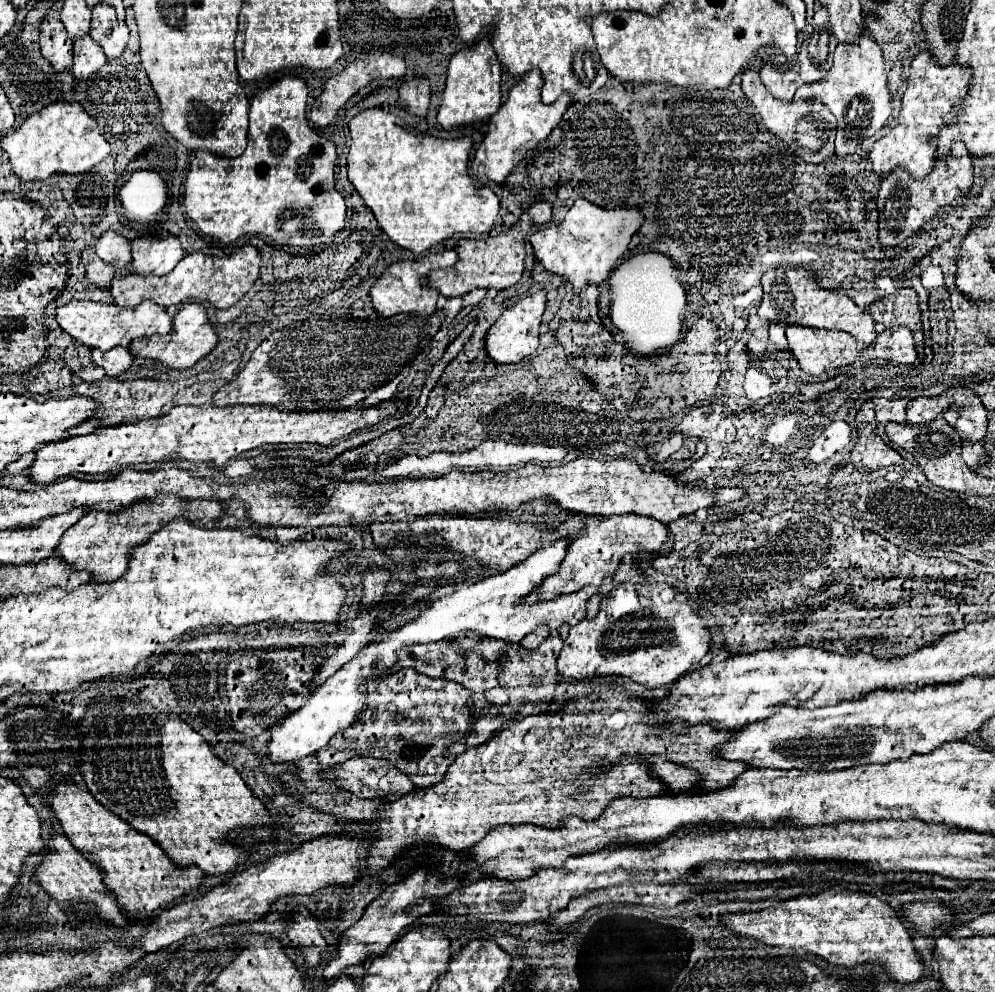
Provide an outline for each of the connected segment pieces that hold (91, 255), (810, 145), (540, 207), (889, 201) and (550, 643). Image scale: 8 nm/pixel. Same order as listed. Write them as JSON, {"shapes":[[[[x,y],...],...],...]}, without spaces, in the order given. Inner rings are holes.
{"shapes":[[[[86,247],[82,251],[82,263],[86,267],[86,279],[92,285],[100,289],[110,289],[110,283],[114,279],[114,267],[108,267],[108,263],[100,261],[94,247]]],[[[748,69],[742,75],[742,91],[758,107],[766,129],[772,135],[776,135],[780,141],[784,141],[784,143],[796,141],[796,143],[800,143],[800,147],[808,149],[810,153],[818,153],[820,149],[824,149],[824,155],[822,155],[824,161],[834,155],[836,119],[820,101],[806,101],[806,103],[784,103],[784,101],[778,101],[766,91],[766,87],[762,85],[756,69]]],[[[546,201],[534,203],[528,211],[522,213],[520,221],[508,229],[506,233],[488,237],[488,239],[460,239],[458,241],[458,263],[454,267],[448,269],[440,269],[440,271],[430,271],[428,275],[428,283],[430,287],[438,289],[444,297],[456,297],[456,295],[466,295],[474,289],[508,289],[514,283],[520,281],[522,273],[524,273],[524,241],[526,235],[532,231],[532,227],[540,227],[544,223],[548,223],[552,217],[552,205]]],[[[964,143],[952,145],[952,159],[950,163],[936,161],[934,171],[924,179],[912,179],[904,167],[896,167],[896,171],[888,177],[884,177],[878,193],[878,213],[880,213],[880,229],[878,229],[878,241],[884,247],[896,247],[916,231],[924,227],[932,217],[942,213],[944,205],[956,205],[960,199],[964,199],[974,185],[974,171],[972,171],[972,157],[968,155]]],[[[550,633],[548,639],[532,651],[532,673],[542,673],[542,683],[554,683],[556,687],[556,655],[562,649],[558,633]]]]}

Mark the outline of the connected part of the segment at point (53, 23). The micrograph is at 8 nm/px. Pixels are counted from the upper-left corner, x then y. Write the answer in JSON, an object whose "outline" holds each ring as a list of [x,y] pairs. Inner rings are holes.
{"outline":[[[56,1],[40,27],[40,51],[56,73],[68,71],[72,67],[72,39],[60,23],[60,9],[62,5]]]}

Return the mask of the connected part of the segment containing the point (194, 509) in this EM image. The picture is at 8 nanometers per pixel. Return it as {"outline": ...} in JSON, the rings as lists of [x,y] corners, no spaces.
{"outline":[[[156,495],[152,499],[144,499],[136,507],[122,511],[120,515],[84,515],[76,525],[72,525],[60,539],[54,549],[72,571],[90,571],[90,583],[114,583],[128,571],[130,555],[136,547],[150,539],[152,533],[160,531],[166,523],[176,517],[192,519],[192,523],[204,527],[210,519],[218,517],[224,511],[224,505],[218,501],[202,501],[202,499],[182,499],[178,495]]]}

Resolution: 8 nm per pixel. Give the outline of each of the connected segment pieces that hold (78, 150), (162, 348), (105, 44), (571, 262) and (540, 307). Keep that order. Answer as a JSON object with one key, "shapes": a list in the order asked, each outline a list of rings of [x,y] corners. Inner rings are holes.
{"shapes":[[[[64,101],[30,115],[22,127],[6,133],[2,137],[2,149],[10,157],[12,171],[22,181],[48,179],[54,173],[88,173],[110,153],[110,145],[102,137],[96,121],[78,103]]],[[[188,303],[176,313],[174,323],[172,323],[172,339],[168,343],[155,335],[150,341],[146,341],[146,339],[132,341],[130,351],[134,357],[154,359],[154,361],[160,361],[174,369],[188,369],[196,361],[206,357],[216,347],[216,343],[218,343],[218,335],[214,333],[214,329],[206,317],[206,309],[200,303]]],[[[96,5],[92,9],[92,39],[104,49],[108,59],[118,59],[126,51],[130,33],[126,23],[116,19],[116,11],[108,5]]],[[[576,199],[564,221],[556,227],[540,229],[530,237],[536,259],[546,271],[560,275],[572,283],[574,293],[580,293],[586,285],[604,283],[612,269],[618,267],[622,255],[628,249],[630,239],[642,227],[644,217],[632,209],[612,209],[606,211],[592,205],[586,199]]],[[[534,293],[516,305],[508,307],[498,321],[490,327],[486,335],[486,351],[492,361],[496,363],[518,363],[526,355],[534,353],[538,347],[538,329],[540,329],[540,319],[546,307],[546,293]]]]}

